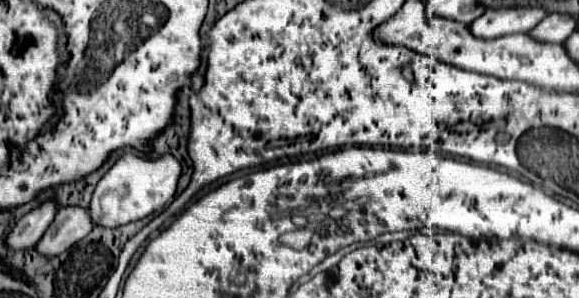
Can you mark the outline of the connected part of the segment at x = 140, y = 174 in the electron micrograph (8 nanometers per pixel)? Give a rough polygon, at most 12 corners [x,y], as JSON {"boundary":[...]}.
{"boundary":[[171,154],[119,156],[89,214],[109,228],[141,220],[177,192]]}

